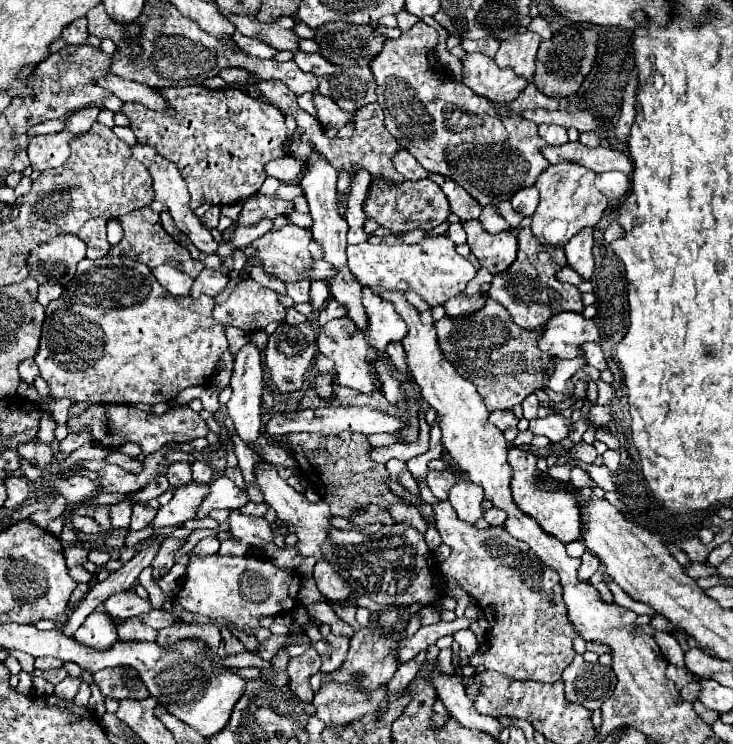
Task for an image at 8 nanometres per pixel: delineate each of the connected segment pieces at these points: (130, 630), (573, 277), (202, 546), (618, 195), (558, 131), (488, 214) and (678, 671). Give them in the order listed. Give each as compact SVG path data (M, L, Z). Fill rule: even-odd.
M127 619L117 627L117 633L121 641L157 641L157 631L139 619Z
M569 265L563 269L563 273L559 275L559 279L565 281L565 283L573 283L573 285L581 285L581 283L587 281L587 279L583 279L583 277L573 269L573 267L569 267Z
M211 535L211 537L201 539L191 553L217 553L217 549L219 549L219 539L215 535Z
M619 171L601 173L595 185L603 195L607 195L607 199L623 199L631 191L631 179Z
M539 125L539 135L549 143L549 145L563 145L567 143L567 129L557 127L557 125Z
M491 205L483 207L483 213L479 215L479 221L483 223L483 229L489 231L489 233L499 233L499 231L509 229L509 223Z
M675 665L667 667L667 677L677 685L677 689L683 689L691 681L697 681L697 677L693 673L689 673L687 667L675 667Z

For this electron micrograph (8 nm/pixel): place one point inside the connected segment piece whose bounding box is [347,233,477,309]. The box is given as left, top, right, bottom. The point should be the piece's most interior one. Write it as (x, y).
(433, 269)

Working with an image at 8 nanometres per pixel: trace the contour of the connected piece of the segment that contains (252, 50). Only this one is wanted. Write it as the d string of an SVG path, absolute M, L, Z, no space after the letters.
M239 31L233 33L233 41L239 45L241 51L245 51L247 55L259 57L259 59L273 59L273 55L277 53L277 51L271 49L267 43L263 43L263 41L255 41L255 39L251 39L251 37L245 37L245 35L239 33Z

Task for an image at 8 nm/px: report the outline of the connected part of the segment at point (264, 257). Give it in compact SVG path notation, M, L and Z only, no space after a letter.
M287 223L285 227L281 227L279 231L275 233L265 233L263 237L259 237L257 241L253 241L249 247L245 247L245 255L251 257L255 255L253 259L253 265L261 263L263 269L269 273L269 275L275 275L277 279L281 281L301 281L301 279L311 279L311 273L313 273L313 257L309 253L309 243L311 243L311 231L309 229L301 229L293 223Z

